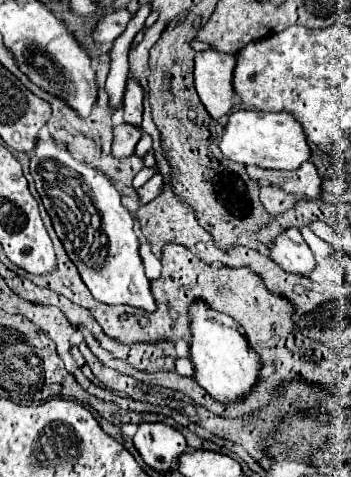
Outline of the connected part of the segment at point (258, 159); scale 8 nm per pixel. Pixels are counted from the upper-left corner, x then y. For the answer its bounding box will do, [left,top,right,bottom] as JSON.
[220,109,310,169]

